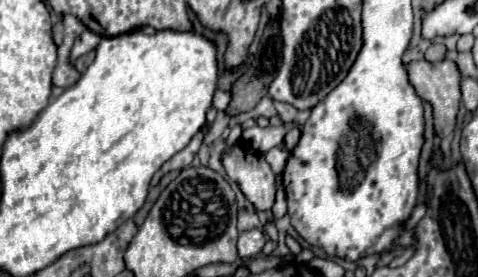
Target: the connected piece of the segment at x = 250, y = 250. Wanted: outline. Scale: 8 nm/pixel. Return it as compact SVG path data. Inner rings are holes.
M260 229L240 233L240 237L238 237L238 255L240 255L240 259L248 261L248 259L256 257L262 251L264 243L266 243L266 237L264 237L264 231L260 231Z

